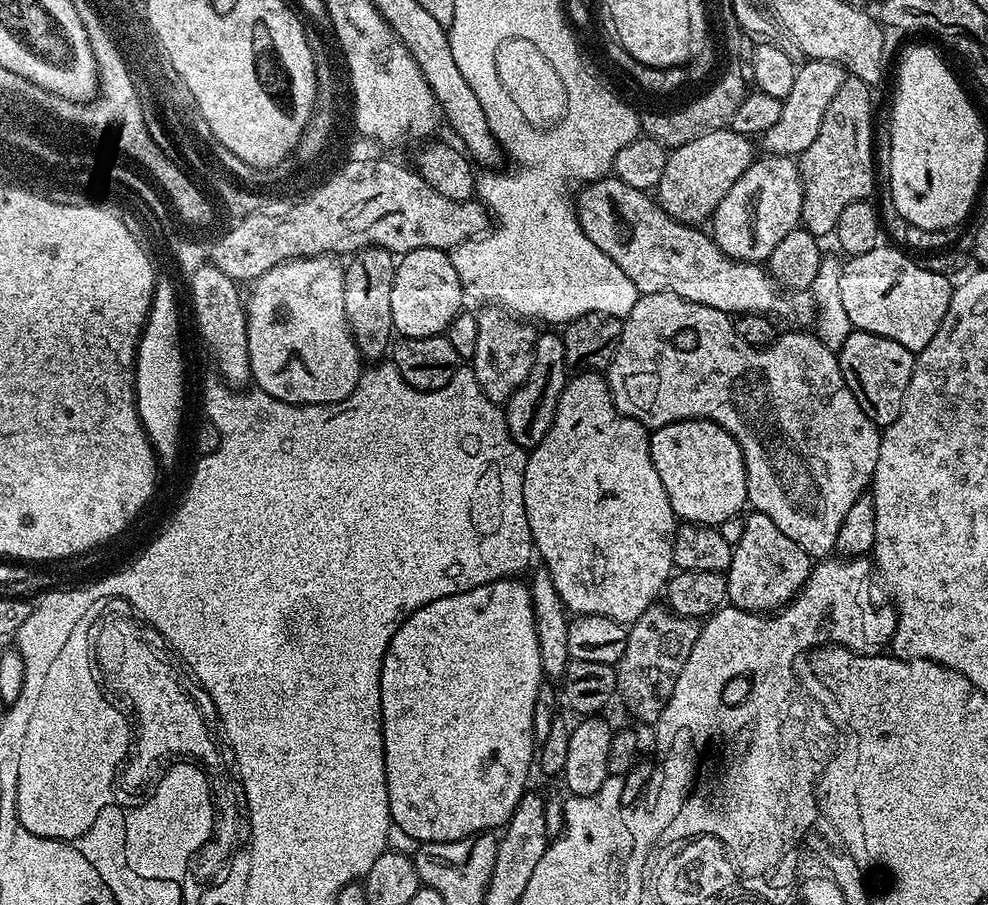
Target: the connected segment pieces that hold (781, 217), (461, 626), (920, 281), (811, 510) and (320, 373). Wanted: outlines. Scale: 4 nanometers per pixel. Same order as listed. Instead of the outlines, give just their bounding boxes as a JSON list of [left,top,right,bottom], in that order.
[[710,154,804,261],[380,578,544,844],[842,246,953,354],[606,292,881,558],[246,254,362,404]]

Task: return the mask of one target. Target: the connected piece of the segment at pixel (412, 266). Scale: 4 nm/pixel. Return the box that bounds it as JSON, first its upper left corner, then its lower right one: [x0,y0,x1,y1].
[390,248,465,338]

